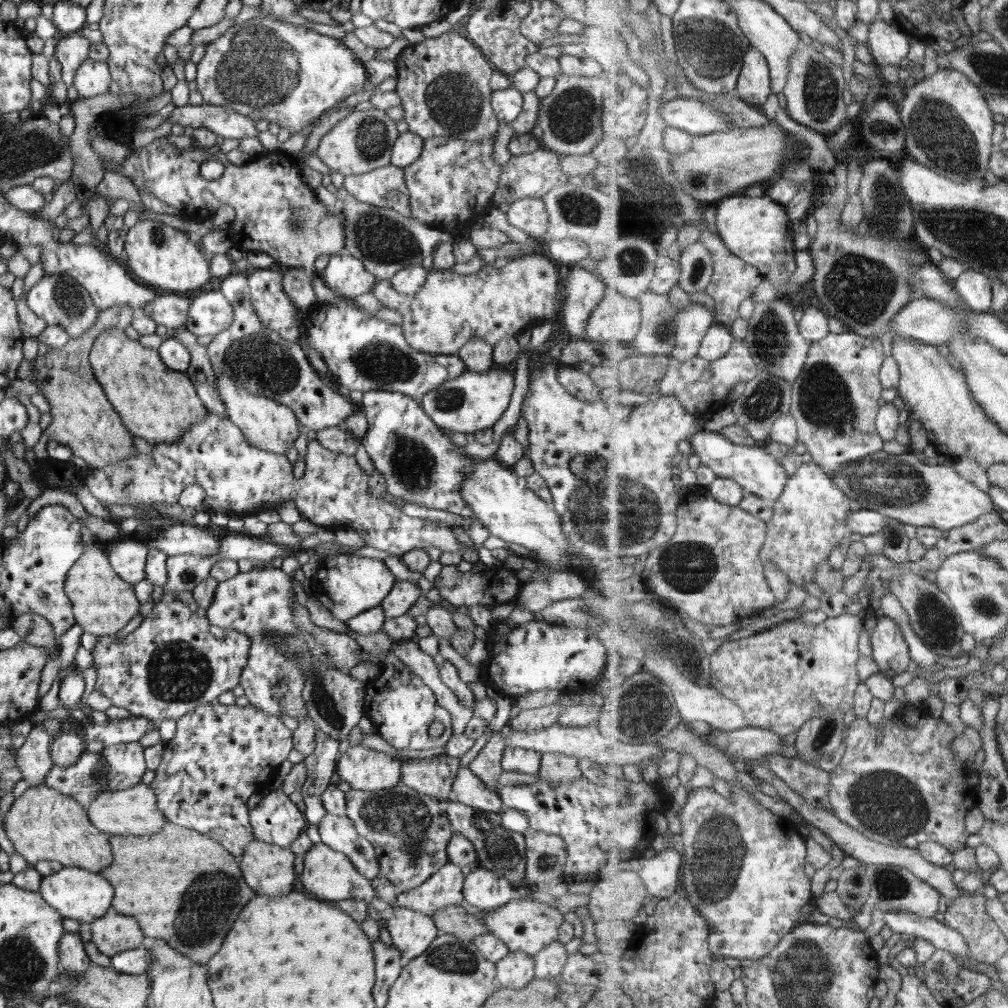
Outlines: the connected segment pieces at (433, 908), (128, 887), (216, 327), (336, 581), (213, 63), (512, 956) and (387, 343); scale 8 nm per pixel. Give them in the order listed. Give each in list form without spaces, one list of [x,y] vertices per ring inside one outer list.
[[[446,863],[438,872],[432,874],[426,882],[402,892],[393,904],[422,912],[431,918],[440,910],[449,907],[461,907],[464,902],[464,874],[460,866]]]
[[[170,822],[152,836],[108,834],[108,839],[114,860],[99,874],[116,890],[112,907],[132,916],[146,938],[166,942],[195,964],[208,964],[240,910],[256,896],[244,880],[238,858],[208,835]]]
[[[219,290],[200,293],[190,303],[185,326],[196,336],[216,336],[232,324],[234,310]]]
[[[342,552],[334,559],[326,559],[312,581],[312,596],[320,600],[334,618],[346,623],[353,616],[376,608],[386,598],[395,582],[394,575],[386,564],[362,556],[347,557]]]
[[[260,17],[234,25],[208,43],[197,68],[197,90],[205,104],[235,110],[254,121],[274,122],[280,128],[286,128],[291,135],[308,130],[312,126],[311,122],[321,122],[320,116],[326,110],[362,91],[368,80],[362,60],[354,56],[341,40],[322,35],[315,29]]]
[[[524,952],[506,954],[498,963],[495,978],[500,980],[501,986],[514,986],[513,989],[522,989],[535,979],[535,963],[531,955]]]
[[[338,297],[334,303],[316,303],[306,311],[304,325],[308,346],[320,353],[333,376],[348,390],[361,390],[363,393],[370,390],[399,392],[420,401],[426,393],[434,390],[439,384],[456,378],[466,370],[465,364],[457,354],[426,354],[412,348],[404,338],[400,325],[369,315],[356,306],[353,299],[346,297]]]

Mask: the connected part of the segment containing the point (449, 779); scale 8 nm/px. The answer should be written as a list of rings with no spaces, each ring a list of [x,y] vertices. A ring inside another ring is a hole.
[[[445,757],[411,759],[401,764],[402,784],[426,794],[439,802],[453,802],[452,784],[458,766],[448,764]]]

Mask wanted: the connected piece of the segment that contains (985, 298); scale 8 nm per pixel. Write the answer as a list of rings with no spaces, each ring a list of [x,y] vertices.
[[[968,269],[958,280],[956,288],[967,302],[967,306],[978,311],[993,312],[995,290],[990,275],[974,269]]]

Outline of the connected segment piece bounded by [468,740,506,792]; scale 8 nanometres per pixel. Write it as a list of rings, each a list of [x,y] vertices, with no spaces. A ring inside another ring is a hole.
[[[497,740],[486,743],[478,756],[468,766],[482,782],[496,792],[499,792],[498,775],[502,774],[503,771],[501,760],[505,747],[504,742]]]

